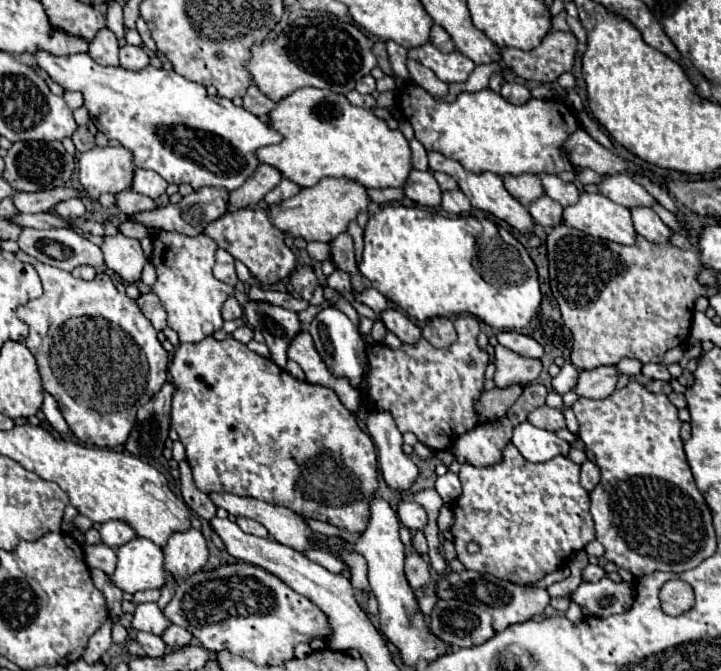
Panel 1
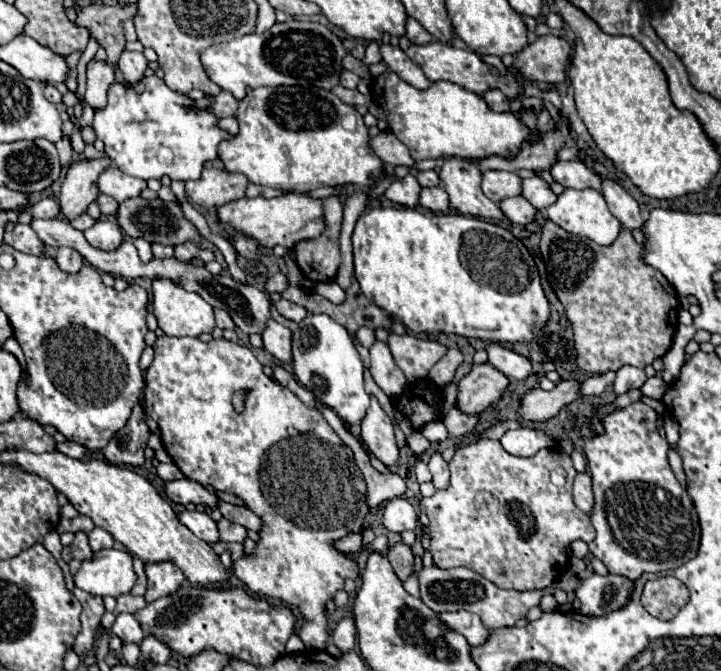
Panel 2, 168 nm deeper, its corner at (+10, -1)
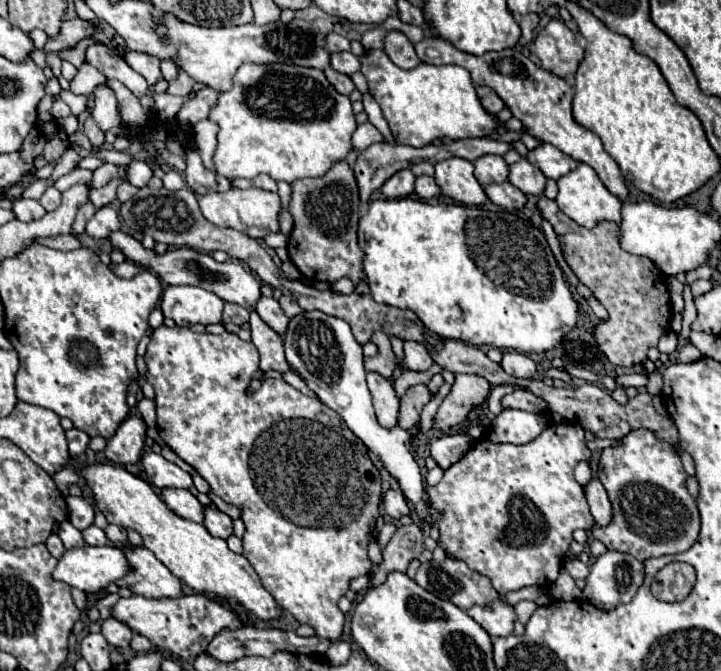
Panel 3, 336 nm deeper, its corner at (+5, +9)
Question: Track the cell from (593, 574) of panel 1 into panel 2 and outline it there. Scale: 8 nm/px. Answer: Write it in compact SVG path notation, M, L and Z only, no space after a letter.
M430 566L430 568L422 568L422 572L418 574L420 580L420 598L422 602L432 608L434 612L454 612L454 610L468 610L480 616L482 624L488 630L494 628L502 628L502 626L514 626L520 618L526 616L526 612L534 606L540 604L542 596L546 594L554 594L554 590L566 590L566 592L574 592L580 584L582 578L578 578L574 572L566 572L564 576L560 576L560 580L556 580L556 584L550 584L548 588L540 588L540 590L528 590L528 592L520 592L520 590L502 590L496 584L492 584L490 580L486 580L484 576L478 576L476 572L468 570L468 568L450 568L450 570L442 570L438 566Z

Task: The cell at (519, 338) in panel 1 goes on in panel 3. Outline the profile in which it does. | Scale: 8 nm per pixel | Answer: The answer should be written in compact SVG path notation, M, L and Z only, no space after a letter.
M509 350L503 354L501 366L507 374L513 374L515 378L531 378L537 372L535 362L531 358L527 358L525 354L515 352L515 350Z

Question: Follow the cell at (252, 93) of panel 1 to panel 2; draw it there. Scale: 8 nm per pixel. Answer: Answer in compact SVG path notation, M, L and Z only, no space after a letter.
M220 92L218 96L214 96L214 104L210 106L210 110L220 118L236 116L236 108L238 108L238 100L230 92Z

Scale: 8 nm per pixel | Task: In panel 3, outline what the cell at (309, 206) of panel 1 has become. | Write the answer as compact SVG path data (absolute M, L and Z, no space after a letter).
M231 188L227 192L215 192L215 194L205 194L197 198L201 214L215 226L221 228L235 228L239 232L249 234L251 238L263 238L269 232L279 232L279 196L261 188Z

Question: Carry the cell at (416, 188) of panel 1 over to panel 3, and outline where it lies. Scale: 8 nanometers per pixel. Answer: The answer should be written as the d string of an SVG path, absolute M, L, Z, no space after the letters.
M399 170L381 186L381 192L387 198L405 198L413 194L413 186L415 186L415 176L411 174L411 170Z

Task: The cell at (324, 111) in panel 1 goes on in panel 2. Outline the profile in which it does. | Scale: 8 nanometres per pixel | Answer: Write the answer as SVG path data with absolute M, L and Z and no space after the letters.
M280 86L280 88L254 88L238 106L240 132L234 140L224 140L218 146L220 160L228 172L246 174L250 182L272 186L282 192L312 192L320 186L358 186L368 188L384 176L384 162L374 154L368 128L354 106L344 104L338 96L322 88Z

